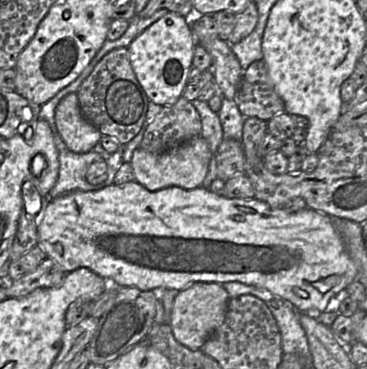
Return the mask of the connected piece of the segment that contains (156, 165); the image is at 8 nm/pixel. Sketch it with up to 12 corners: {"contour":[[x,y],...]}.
{"contour":[[200,135],[130,164],[149,191],[201,187],[212,157]]}

